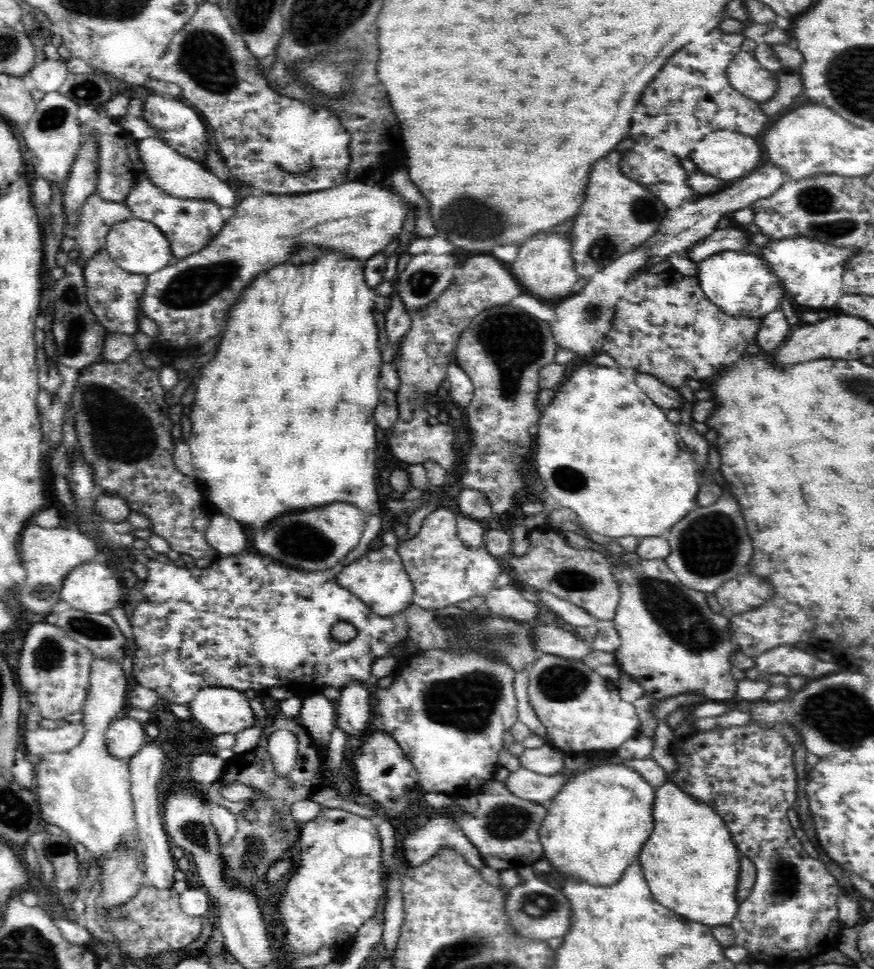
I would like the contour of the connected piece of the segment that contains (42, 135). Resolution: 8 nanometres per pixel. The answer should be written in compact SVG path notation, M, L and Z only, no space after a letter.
M58 91L45 93L43 99L37 103L35 113L22 128L22 138L29 150L35 152L39 163L34 166L36 176L47 181L64 182L70 174L72 163L84 139L83 132L78 121L78 103L62 95Z

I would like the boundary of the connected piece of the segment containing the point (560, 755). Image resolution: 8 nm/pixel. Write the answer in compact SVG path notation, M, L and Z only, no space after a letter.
M546 743L539 748L524 748L518 759L520 759L520 764L524 769L547 776L547 774L563 772L563 769L566 768L564 765L566 754L566 751Z

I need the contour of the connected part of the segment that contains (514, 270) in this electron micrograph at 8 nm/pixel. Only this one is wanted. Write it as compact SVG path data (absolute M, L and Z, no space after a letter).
M541 231L519 245L519 253L509 272L516 276L516 281L524 286L528 294L542 300L560 300L574 292L579 274L573 266L573 258L569 257L569 242L563 233Z

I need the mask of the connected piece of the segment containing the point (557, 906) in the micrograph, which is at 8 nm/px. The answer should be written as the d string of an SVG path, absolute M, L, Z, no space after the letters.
M533 865L518 868L520 884L511 888L507 894L507 907L512 926L517 934L529 940L548 941L552 938L563 938L571 928L571 905L566 895L540 880L534 873Z

